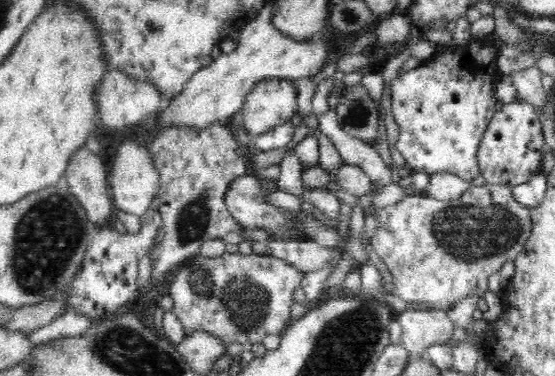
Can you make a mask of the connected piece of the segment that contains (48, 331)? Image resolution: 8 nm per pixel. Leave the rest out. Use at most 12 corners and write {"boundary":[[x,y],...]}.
{"boundary":[[69,309],[27,335],[34,346],[59,336],[82,335],[92,322]]}

